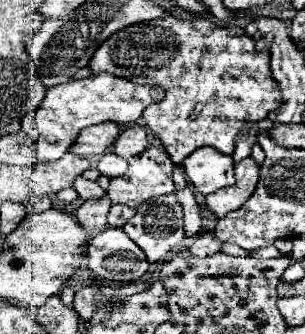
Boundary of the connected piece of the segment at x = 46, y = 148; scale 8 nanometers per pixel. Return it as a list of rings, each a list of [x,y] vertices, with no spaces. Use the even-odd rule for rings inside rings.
[[[100,73],[86,79],[76,79],[50,87],[46,91],[42,105],[36,109],[36,125],[40,133],[36,141],[38,159],[40,161],[60,159],[64,153],[70,151],[70,147],[76,143],[76,137],[84,127],[98,125],[104,121],[118,121],[120,125],[136,121],[152,101],[160,101],[162,97],[164,97],[162,89],[158,89],[156,85],[138,85],[128,79],[114,77],[110,73]]]

